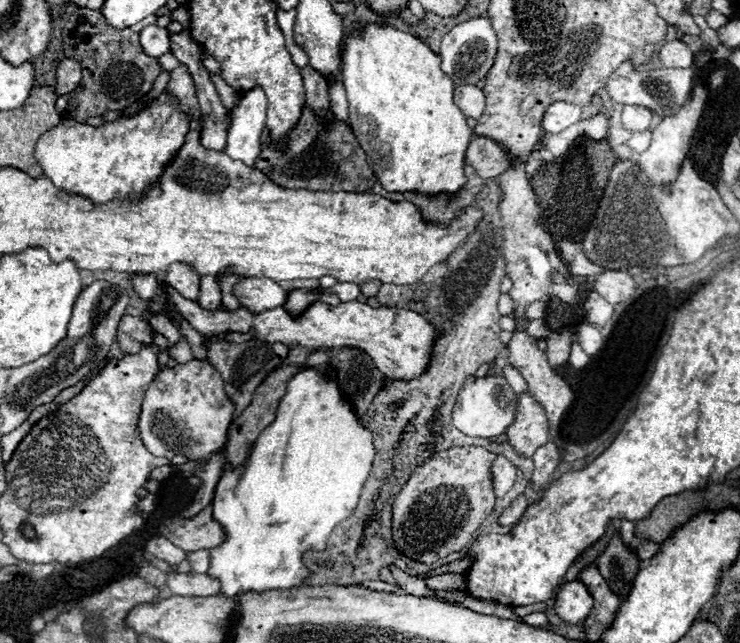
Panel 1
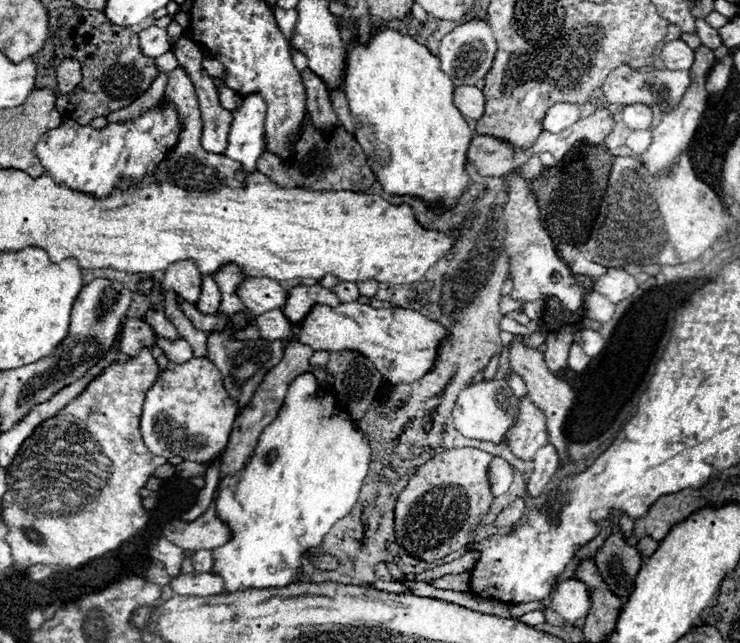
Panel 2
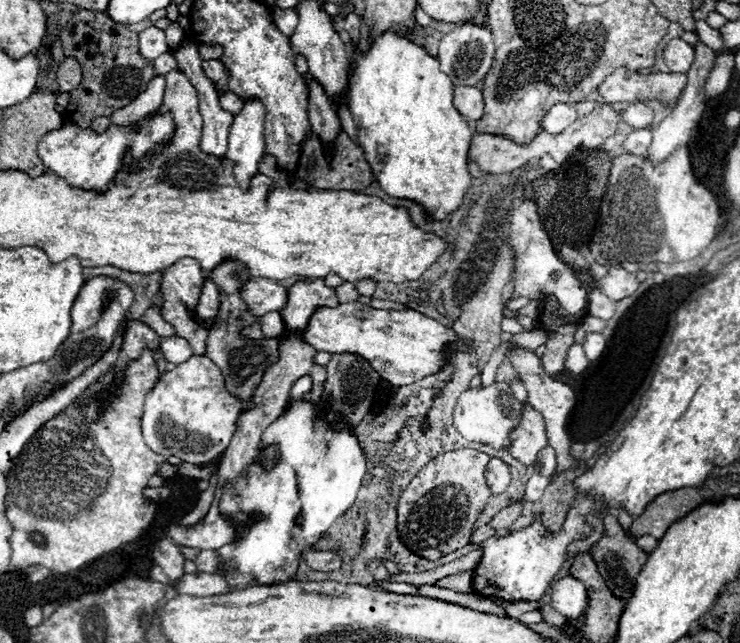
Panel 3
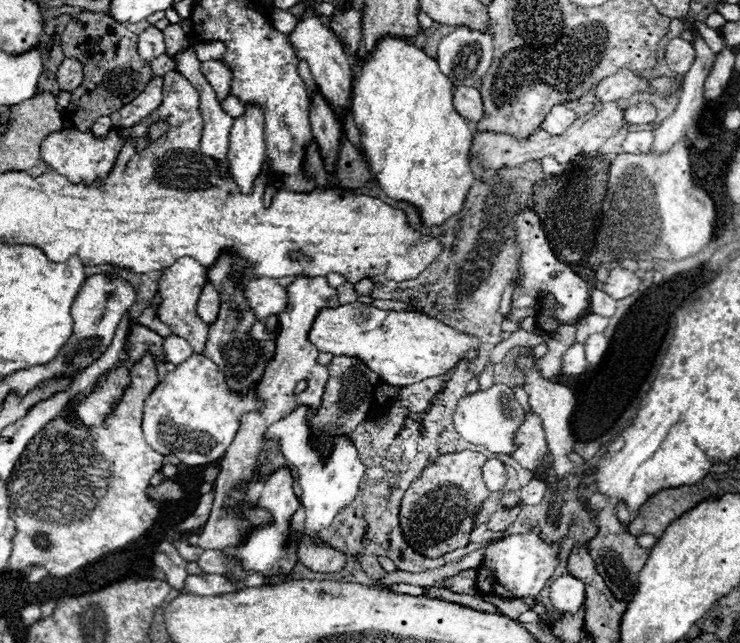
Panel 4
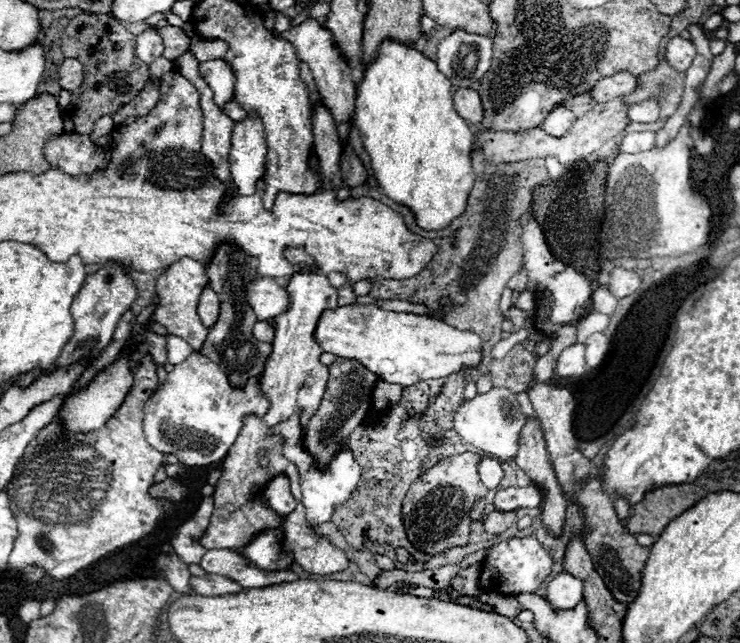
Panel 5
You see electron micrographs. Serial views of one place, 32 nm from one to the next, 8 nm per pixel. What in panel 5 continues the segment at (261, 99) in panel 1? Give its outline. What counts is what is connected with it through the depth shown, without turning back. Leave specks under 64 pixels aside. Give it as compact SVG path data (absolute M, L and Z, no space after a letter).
M254 112L244 120L234 122L230 146L230 174L236 184L236 194L248 196L256 192L256 182L266 166L266 140L262 118Z

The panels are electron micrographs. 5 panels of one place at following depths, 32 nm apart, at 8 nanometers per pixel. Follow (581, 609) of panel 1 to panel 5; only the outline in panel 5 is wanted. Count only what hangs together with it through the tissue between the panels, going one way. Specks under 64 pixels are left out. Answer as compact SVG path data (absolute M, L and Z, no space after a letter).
M558 574L554 580L548 582L548 600L554 608L570 610L584 598L584 584L582 580L570 574Z

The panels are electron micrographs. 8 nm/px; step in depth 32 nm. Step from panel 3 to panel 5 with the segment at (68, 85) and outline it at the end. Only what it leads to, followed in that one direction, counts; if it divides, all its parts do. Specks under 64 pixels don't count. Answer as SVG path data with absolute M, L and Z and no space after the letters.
M66 58L58 70L58 84L62 90L76 90L78 86L82 86L84 80L84 68L78 60L74 58Z

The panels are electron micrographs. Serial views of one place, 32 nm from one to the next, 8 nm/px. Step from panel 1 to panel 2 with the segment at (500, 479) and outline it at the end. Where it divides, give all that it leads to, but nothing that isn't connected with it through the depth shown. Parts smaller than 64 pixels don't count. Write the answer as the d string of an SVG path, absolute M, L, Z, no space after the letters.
M496 456L490 462L490 470L488 470L488 478L490 478L490 486L492 486L492 494L494 496L502 496L508 492L508 488L514 482L514 466L508 464L504 458Z

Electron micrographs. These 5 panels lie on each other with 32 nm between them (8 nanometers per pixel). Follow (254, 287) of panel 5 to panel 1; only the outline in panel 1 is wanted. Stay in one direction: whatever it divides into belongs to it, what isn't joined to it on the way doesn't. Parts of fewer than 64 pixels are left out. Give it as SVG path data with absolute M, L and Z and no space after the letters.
M242 278L232 288L232 294L252 312L284 306L288 296L286 290L282 290L276 282L270 282L268 278Z

